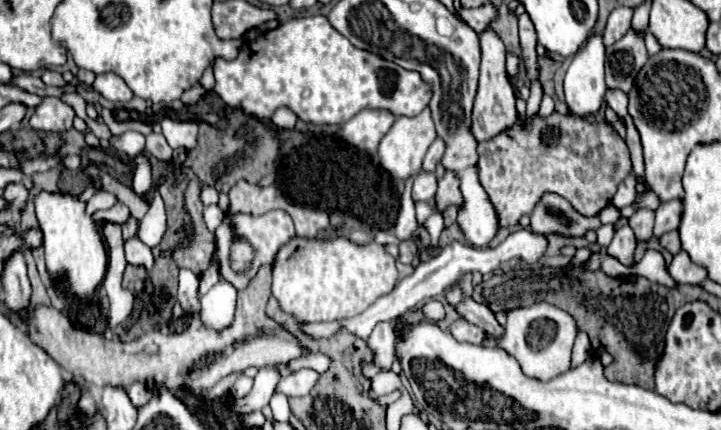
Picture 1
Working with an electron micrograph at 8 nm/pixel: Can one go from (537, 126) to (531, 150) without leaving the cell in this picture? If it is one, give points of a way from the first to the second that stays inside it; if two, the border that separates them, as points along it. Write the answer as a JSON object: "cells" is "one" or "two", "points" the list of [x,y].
{"cells":"one","points":[[531,138]]}

